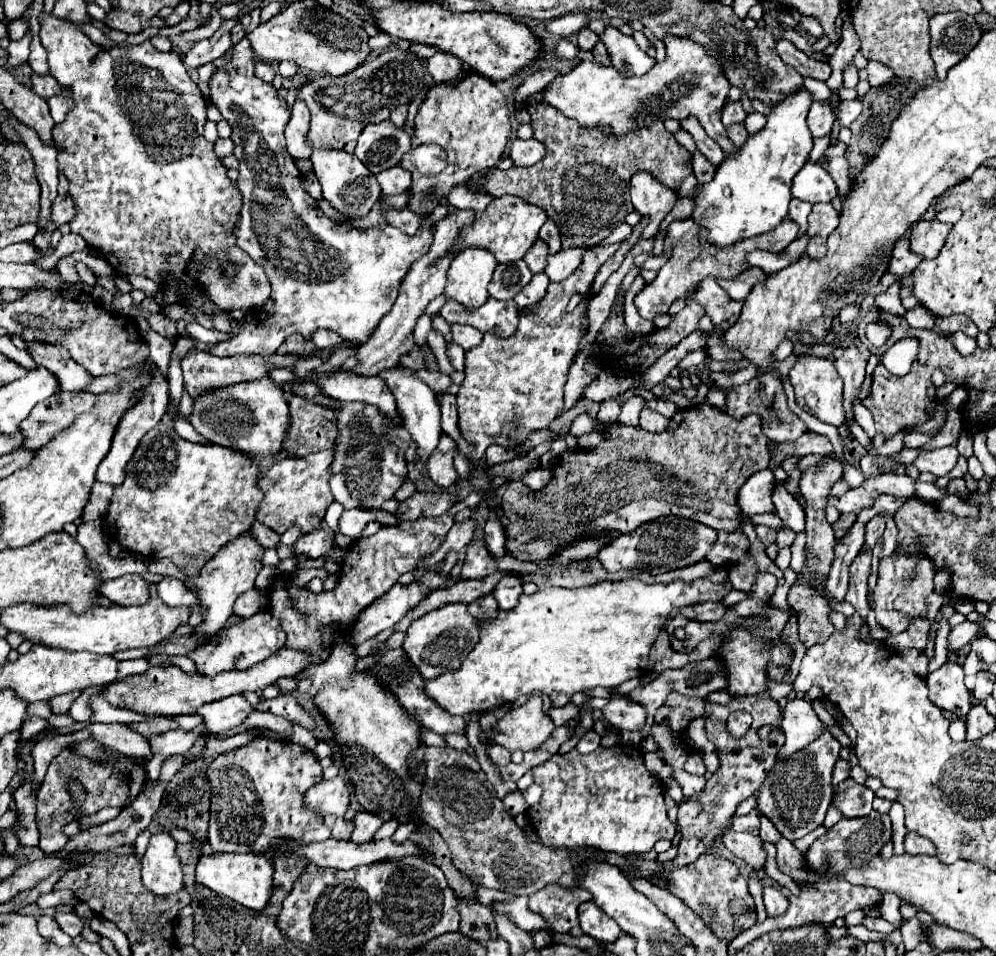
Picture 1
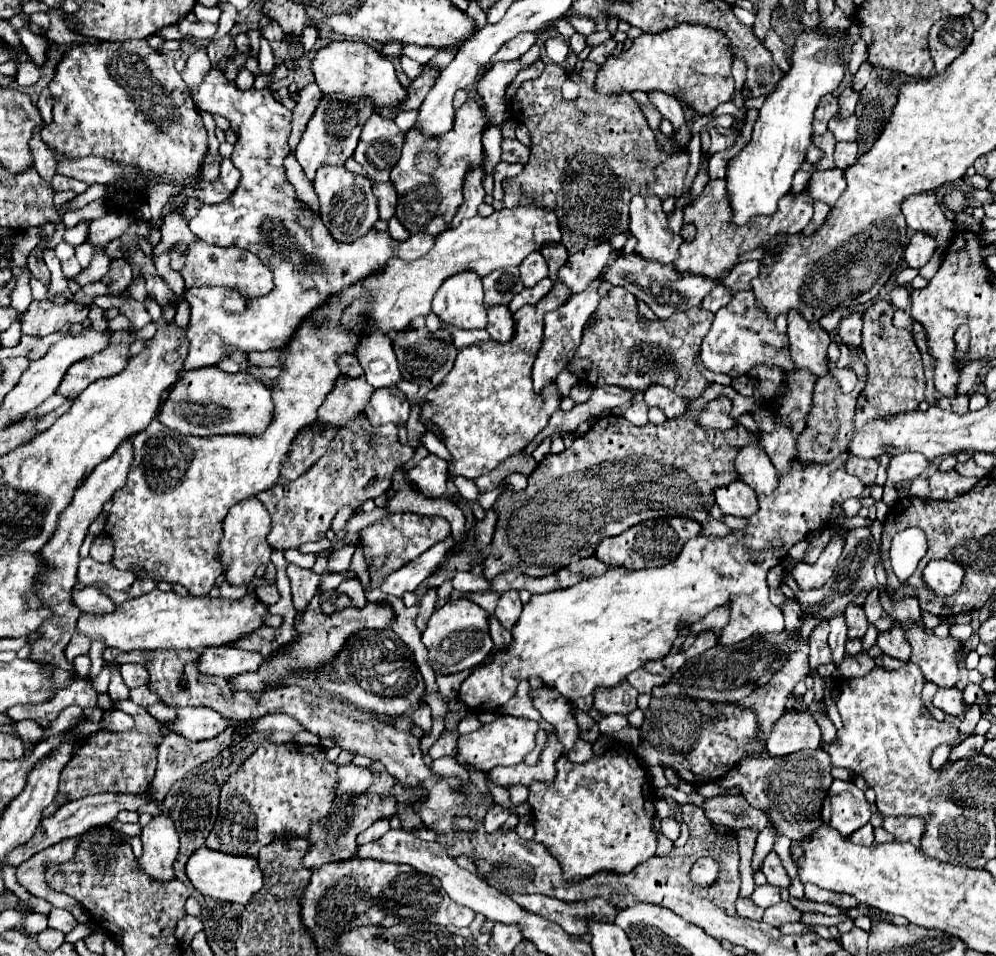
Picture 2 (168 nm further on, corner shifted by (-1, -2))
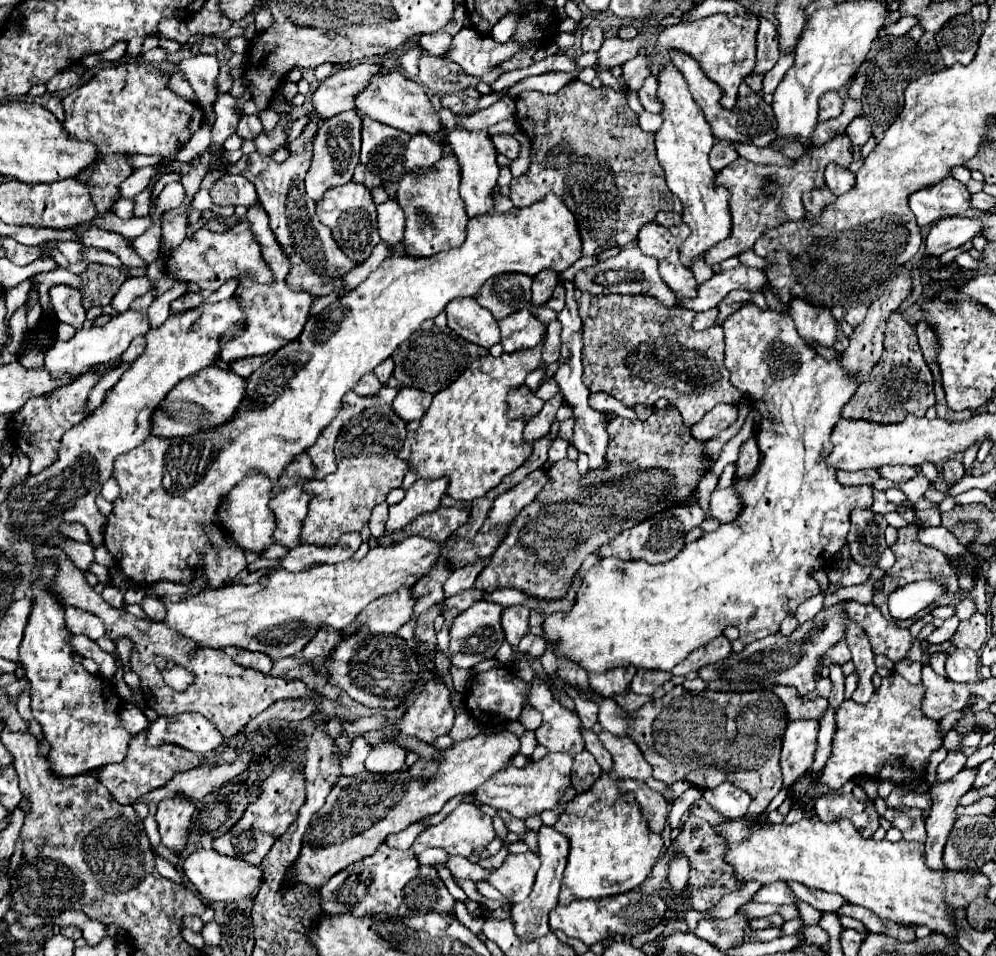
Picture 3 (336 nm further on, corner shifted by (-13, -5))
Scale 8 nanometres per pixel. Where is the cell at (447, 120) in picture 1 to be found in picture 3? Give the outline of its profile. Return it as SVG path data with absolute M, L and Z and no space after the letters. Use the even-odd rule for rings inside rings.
M445 154L437 164L425 168L423 172L407 172L397 190L397 200L405 212L405 242L409 244L409 254L411 256L431 256L443 250L451 250L455 246L461 246L463 240L467 238L467 212L465 206L461 204L459 196L459 182L461 182L461 166L455 156Z

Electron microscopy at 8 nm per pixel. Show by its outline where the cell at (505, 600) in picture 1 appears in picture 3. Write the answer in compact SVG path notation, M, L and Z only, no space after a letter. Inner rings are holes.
M509 606L503 610L501 624L505 630L507 642L517 648L519 640L529 632L529 608L527 606Z

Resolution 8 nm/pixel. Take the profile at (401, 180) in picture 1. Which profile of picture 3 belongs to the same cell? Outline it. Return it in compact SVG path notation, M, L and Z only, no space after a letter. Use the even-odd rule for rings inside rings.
M389 198L387 202L377 206L377 220L379 220L379 234L381 240L389 244L389 248L403 238L405 230L405 216L401 206L397 204L397 198Z

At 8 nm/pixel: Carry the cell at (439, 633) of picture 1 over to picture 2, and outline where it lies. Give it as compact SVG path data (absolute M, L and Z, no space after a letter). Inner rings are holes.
M469 599L447 603L431 615L423 633L423 643L431 655L431 665L437 673L451 675L463 669L473 669L493 651L493 641L489 637L489 613Z

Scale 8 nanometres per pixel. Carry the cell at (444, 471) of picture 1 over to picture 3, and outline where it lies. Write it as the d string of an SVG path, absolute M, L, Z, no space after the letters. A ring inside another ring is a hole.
M543 342L533 350L517 350L499 358L477 358L449 388L437 392L421 426L409 432L399 456L409 460L411 470L419 472L419 480L407 490L405 498L389 506L387 532L399 530L421 514L435 512L441 506L441 496L447 492L455 500L475 500L495 488L503 476L517 470L533 454L533 442L523 440L525 418L511 420L507 416L509 390L525 384L525 376L541 362ZM443 476L443 478L441 478ZM449 476L449 478L447 478ZM435 478L435 480L425 480Z

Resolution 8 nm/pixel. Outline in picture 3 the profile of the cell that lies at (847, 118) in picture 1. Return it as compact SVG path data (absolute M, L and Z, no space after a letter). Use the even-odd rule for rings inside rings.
M863 116L855 118L855 120L847 126L847 136L849 136L849 140L851 140L853 144L863 146L863 144L871 138L871 124L869 124L869 120L863 118Z

